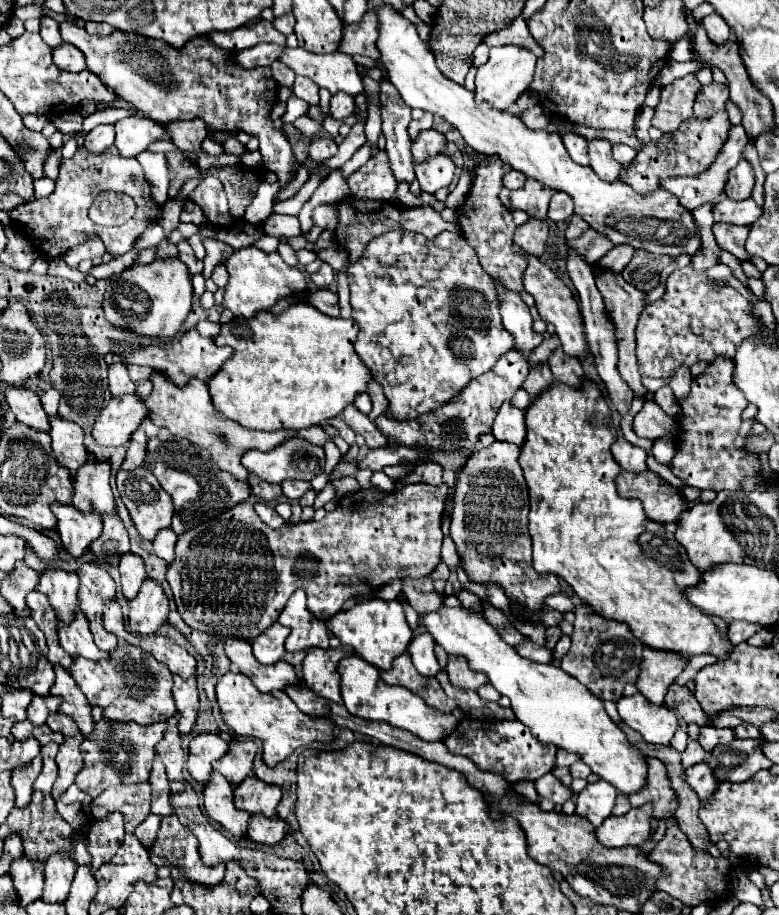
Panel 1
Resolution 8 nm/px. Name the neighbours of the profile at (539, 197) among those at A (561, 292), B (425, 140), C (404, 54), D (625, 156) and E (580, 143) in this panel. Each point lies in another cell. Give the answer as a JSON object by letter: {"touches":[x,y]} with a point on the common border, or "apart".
{"A":"apart","B":"apart","C":{"touches":[541,183]},"D":"apart","E":"apart"}

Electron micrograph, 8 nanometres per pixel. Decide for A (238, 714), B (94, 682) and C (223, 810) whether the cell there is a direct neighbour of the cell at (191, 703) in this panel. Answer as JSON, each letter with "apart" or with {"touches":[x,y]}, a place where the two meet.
{"A":"apart","B":{"touches":[172,694]},"C":"apart"}

